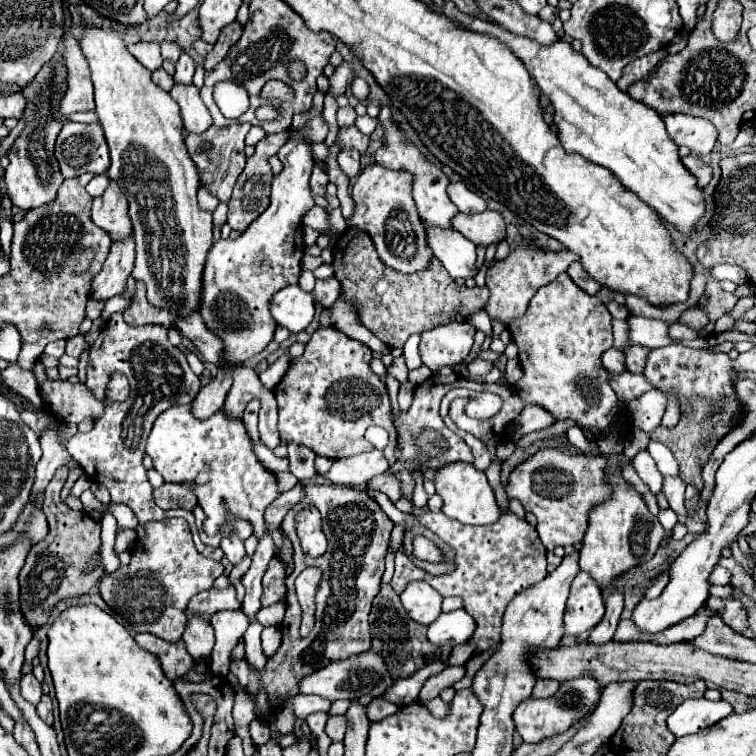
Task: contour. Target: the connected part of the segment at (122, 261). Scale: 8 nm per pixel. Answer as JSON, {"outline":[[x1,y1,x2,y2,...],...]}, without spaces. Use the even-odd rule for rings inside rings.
{"outline":[[128,237,120,243,112,243,110,255,104,261,102,271,92,281,92,299,108,301,110,297,122,295,126,281,134,269,134,239]]}

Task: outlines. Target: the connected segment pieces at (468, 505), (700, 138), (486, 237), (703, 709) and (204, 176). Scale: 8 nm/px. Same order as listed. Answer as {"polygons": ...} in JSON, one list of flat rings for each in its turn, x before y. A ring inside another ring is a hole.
{"polygons":[[[452,463,444,469,436,471,436,493,442,497,444,507,442,513,450,519,456,519,466,525,490,525,498,521,500,507,496,505,494,491,484,475,484,471,474,469,474,465,468,463]],[[674,113,674,115,662,115,668,135,676,145,686,145,690,147,690,151,696,157,704,157,708,153,712,153,718,131,716,127,706,121,706,119,698,119,692,115,684,115,684,113]],[[482,211,478,215,458,213,454,217,454,229,468,237,472,243,490,247,506,239,506,223,498,211]],[[686,699,676,707,676,711,668,717,668,729,676,737,698,733,706,727,712,727,720,719,732,713,732,705,724,699,708,701,708,699]],[[234,123,230,127,210,127,208,131,204,131,202,135,192,135,184,131,184,141,188,147,188,153,192,157,192,161,198,167,200,173,200,181,204,187,208,187,220,201,230,201,232,195,232,187,238,179,238,175,244,169,246,163,246,155,244,155,244,137,250,131,250,123]]]}

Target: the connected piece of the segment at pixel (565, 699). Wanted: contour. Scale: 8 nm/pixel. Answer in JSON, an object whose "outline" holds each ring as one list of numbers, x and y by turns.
{"outline":[[584,673,582,677,562,681,558,693,548,697,548,699,532,699,532,697,526,699,524,703,520,703,516,707,512,719,516,723,520,737,526,743,538,743,542,739,564,733,574,723,574,713,586,713,588,715,590,711,594,711,594,705,598,703,600,693,602,693,602,685,594,677,590,677,590,673]]}

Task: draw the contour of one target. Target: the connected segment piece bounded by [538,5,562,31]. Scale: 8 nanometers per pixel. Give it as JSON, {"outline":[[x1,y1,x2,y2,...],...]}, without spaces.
{"outline":[[546,5,546,7,544,7,540,13,538,13,538,17,540,17,542,21,548,21,548,23,552,23,556,31,560,31,560,29,562,29,562,21,560,21,560,17,558,17,558,9,556,9,556,7,550,7,550,5]]}

